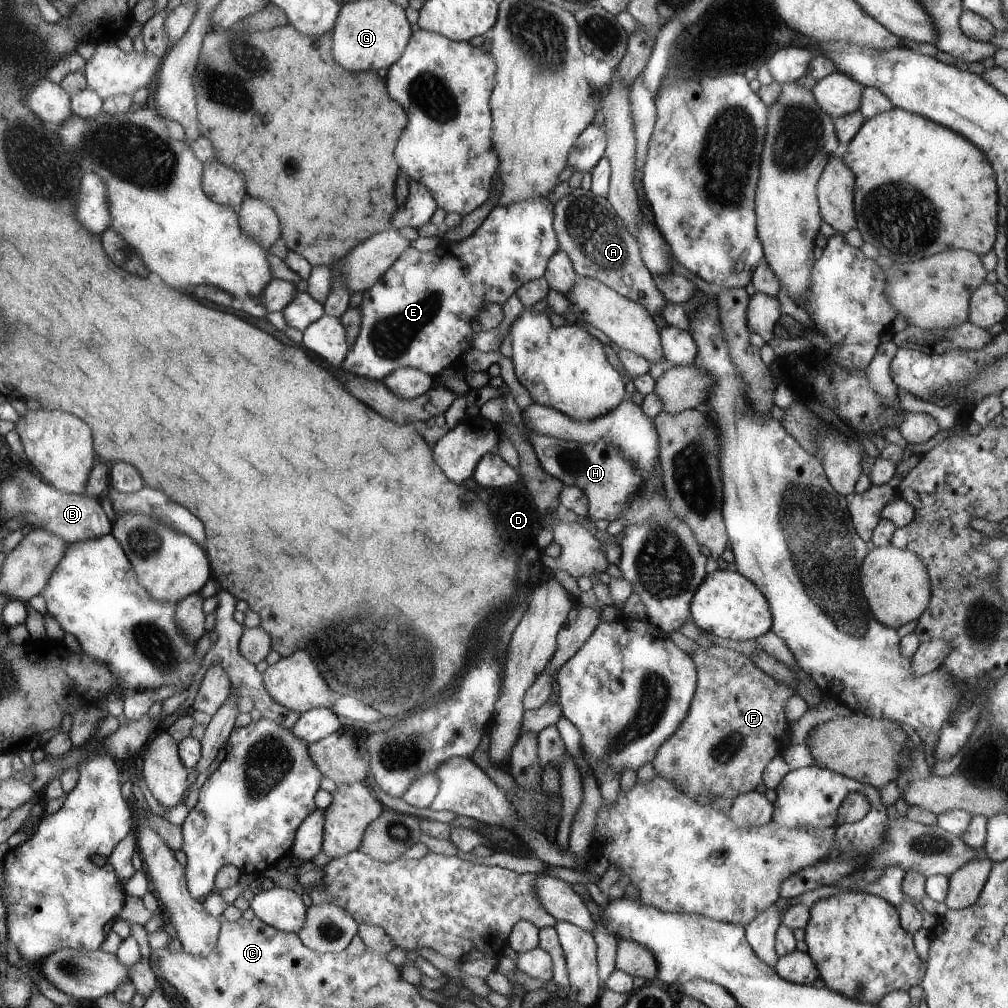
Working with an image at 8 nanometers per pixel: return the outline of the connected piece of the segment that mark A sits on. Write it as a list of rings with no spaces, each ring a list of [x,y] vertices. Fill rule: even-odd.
[[[578,187],[553,205],[553,215],[559,250],[570,257],[578,276],[600,281],[619,295],[639,302],[652,316],[662,314],[667,300],[643,263],[637,238],[626,230],[607,198]]]

